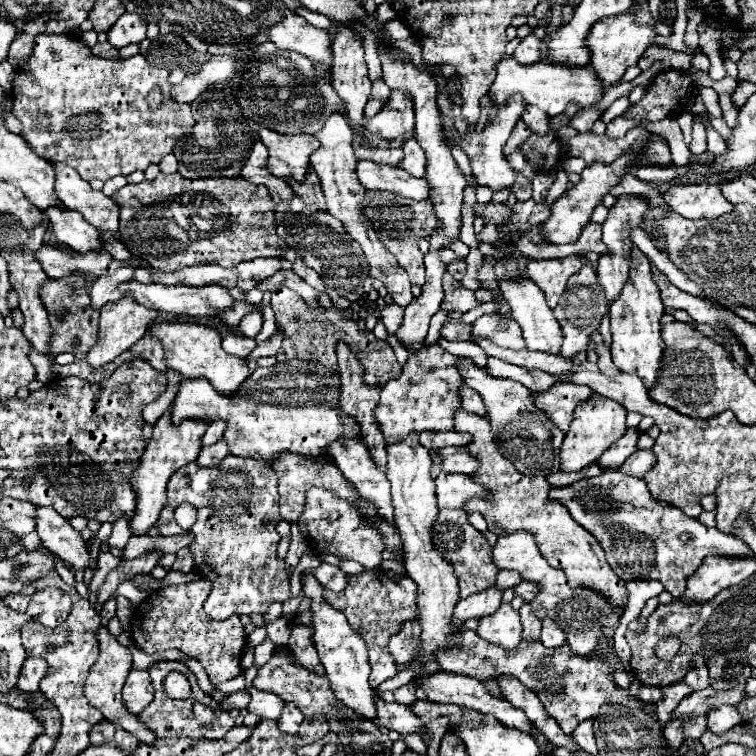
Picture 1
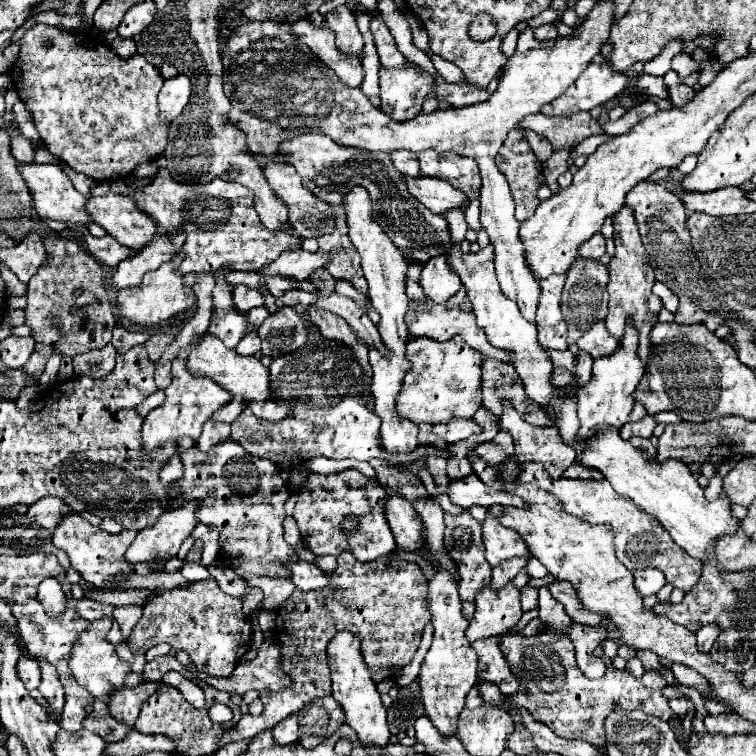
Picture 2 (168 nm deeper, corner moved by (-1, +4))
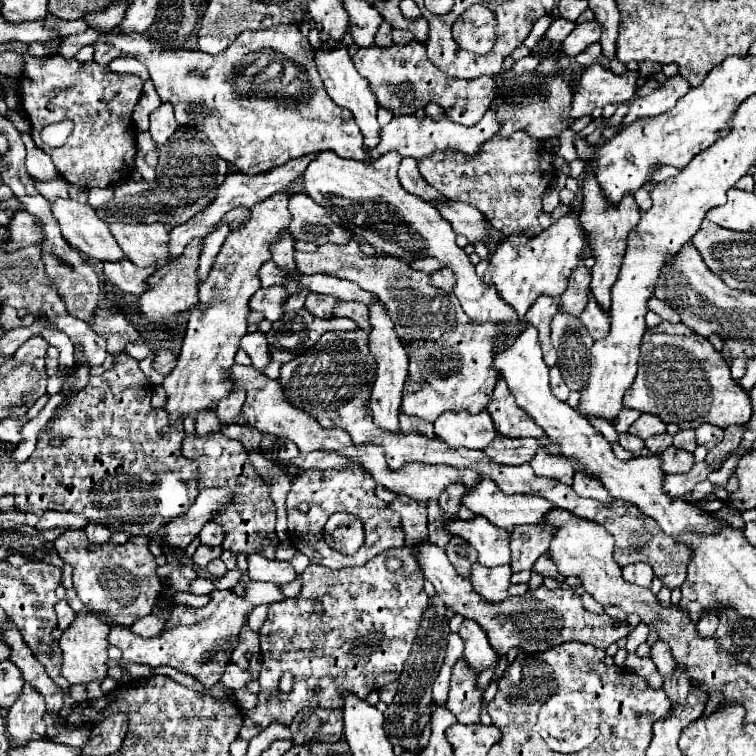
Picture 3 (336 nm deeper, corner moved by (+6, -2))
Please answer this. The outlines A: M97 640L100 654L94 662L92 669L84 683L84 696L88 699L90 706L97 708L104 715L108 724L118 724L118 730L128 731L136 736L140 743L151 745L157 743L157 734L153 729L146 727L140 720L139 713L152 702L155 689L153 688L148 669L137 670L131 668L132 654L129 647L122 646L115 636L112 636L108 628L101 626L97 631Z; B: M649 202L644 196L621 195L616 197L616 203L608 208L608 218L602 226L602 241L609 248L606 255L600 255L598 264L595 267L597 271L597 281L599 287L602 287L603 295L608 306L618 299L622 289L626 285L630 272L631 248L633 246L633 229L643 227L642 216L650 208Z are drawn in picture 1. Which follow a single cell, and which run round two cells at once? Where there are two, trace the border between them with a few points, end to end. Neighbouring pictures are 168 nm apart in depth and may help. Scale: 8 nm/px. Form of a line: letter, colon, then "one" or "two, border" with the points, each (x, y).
A: two, border (131, 668), (123, 684), (121, 698), (123, 703), (133, 713), (138, 715)
B: one

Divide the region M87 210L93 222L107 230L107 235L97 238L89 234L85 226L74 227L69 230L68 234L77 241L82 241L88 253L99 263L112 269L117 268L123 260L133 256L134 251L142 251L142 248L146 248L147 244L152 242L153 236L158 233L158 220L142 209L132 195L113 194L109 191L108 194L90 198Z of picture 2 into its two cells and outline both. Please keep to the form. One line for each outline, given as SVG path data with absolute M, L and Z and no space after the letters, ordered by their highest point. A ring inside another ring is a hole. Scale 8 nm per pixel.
M109 191L108 194L90 198L87 210L93 222L107 230L107 235L113 236L122 246L127 246L132 251L142 251L158 233L158 220L142 209L132 195L113 194Z
M77 226L70 229L69 236L74 237L77 241L82 241L87 247L88 253L94 256L99 263L104 264L112 269L117 268L123 260L133 256L134 251L122 246L111 235L97 238L88 233L85 226Z

